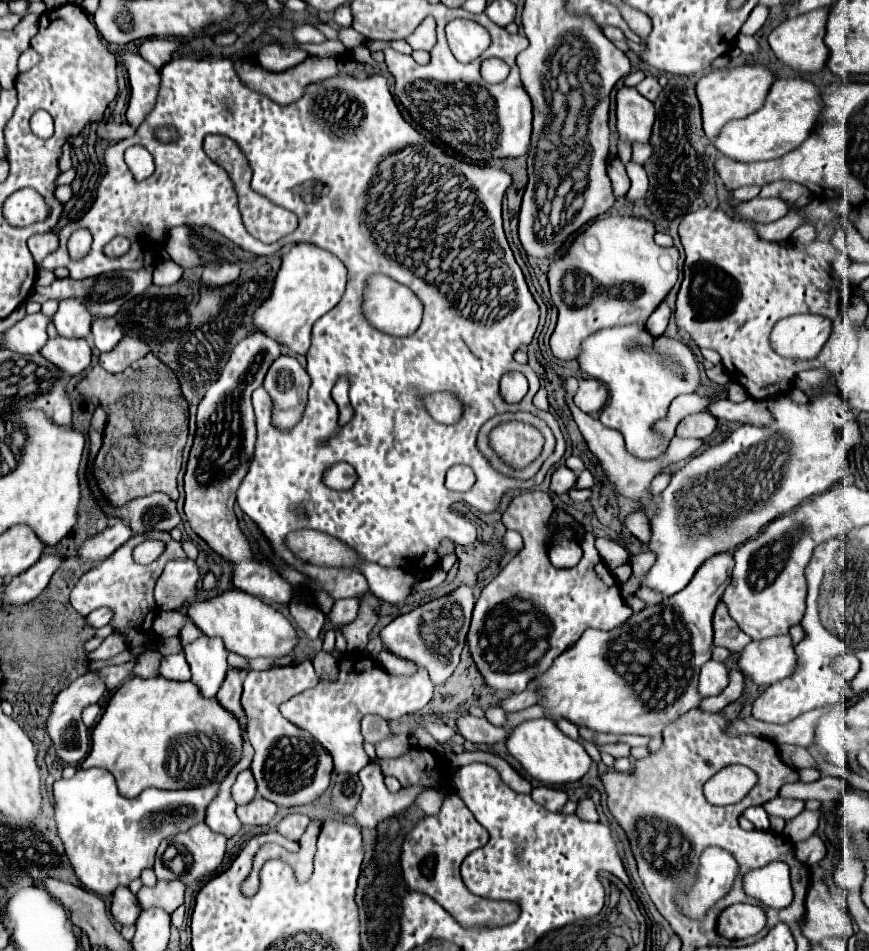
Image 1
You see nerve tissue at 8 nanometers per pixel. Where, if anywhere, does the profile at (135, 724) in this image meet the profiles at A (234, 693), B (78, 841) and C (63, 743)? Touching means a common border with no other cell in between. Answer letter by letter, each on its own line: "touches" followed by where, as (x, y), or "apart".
A: touches (230, 713)
B: touches (146, 788)
C: touches (89, 747)

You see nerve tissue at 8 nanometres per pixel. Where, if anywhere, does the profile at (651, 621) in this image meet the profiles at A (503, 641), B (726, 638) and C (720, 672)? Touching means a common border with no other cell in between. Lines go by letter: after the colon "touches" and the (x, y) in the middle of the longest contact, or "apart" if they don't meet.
A: touches (576, 641)
B: touches (711, 622)
C: touches (698, 679)

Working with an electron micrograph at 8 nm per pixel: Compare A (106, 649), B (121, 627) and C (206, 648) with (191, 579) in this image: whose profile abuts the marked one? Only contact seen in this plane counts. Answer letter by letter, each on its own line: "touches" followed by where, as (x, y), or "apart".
A: apart
B: touches (158, 578)
C: apart

